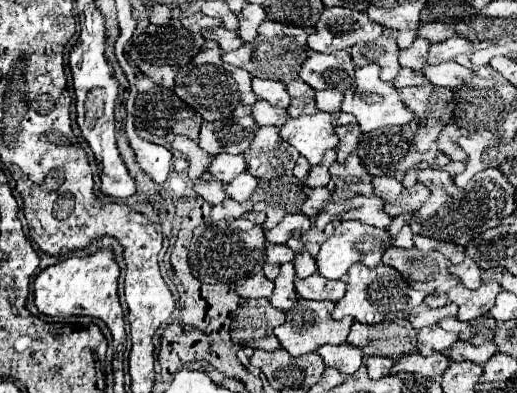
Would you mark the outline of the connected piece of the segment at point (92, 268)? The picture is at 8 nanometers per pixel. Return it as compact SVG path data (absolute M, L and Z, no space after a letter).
M109 249L97 251L93 257L69 257L61 265L43 269L33 281L33 297L39 313L49 317L87 315L101 319L109 329L125 329L123 309L117 297L119 267Z

